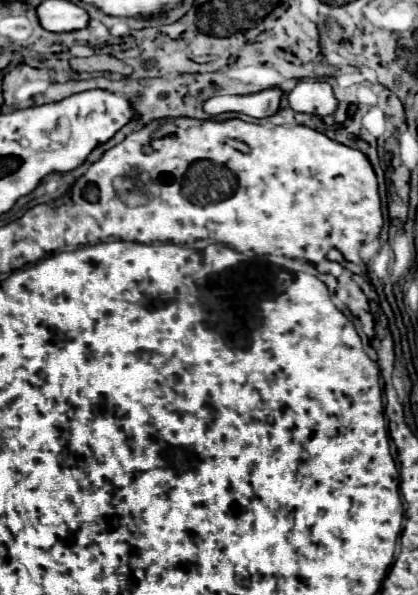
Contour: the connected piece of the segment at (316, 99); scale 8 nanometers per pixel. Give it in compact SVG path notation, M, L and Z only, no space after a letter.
M325 80L299 82L289 92L289 104L295 112L305 112L313 116L329 116L339 106L331 86Z

